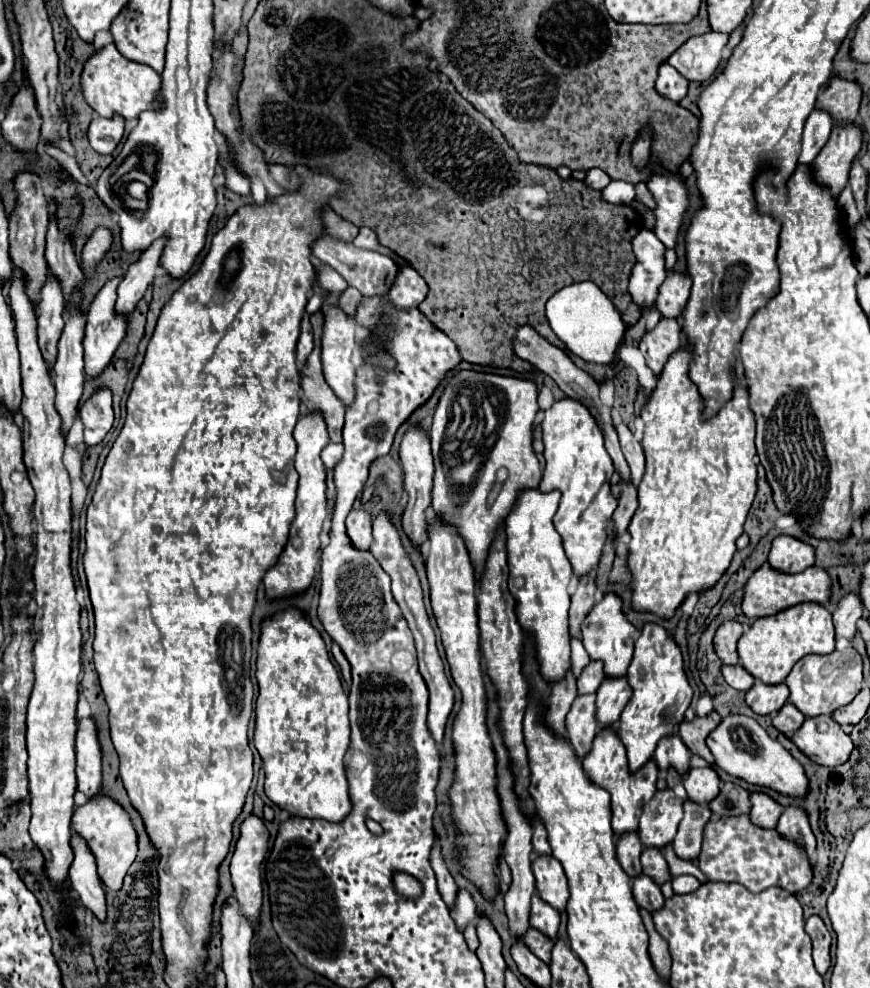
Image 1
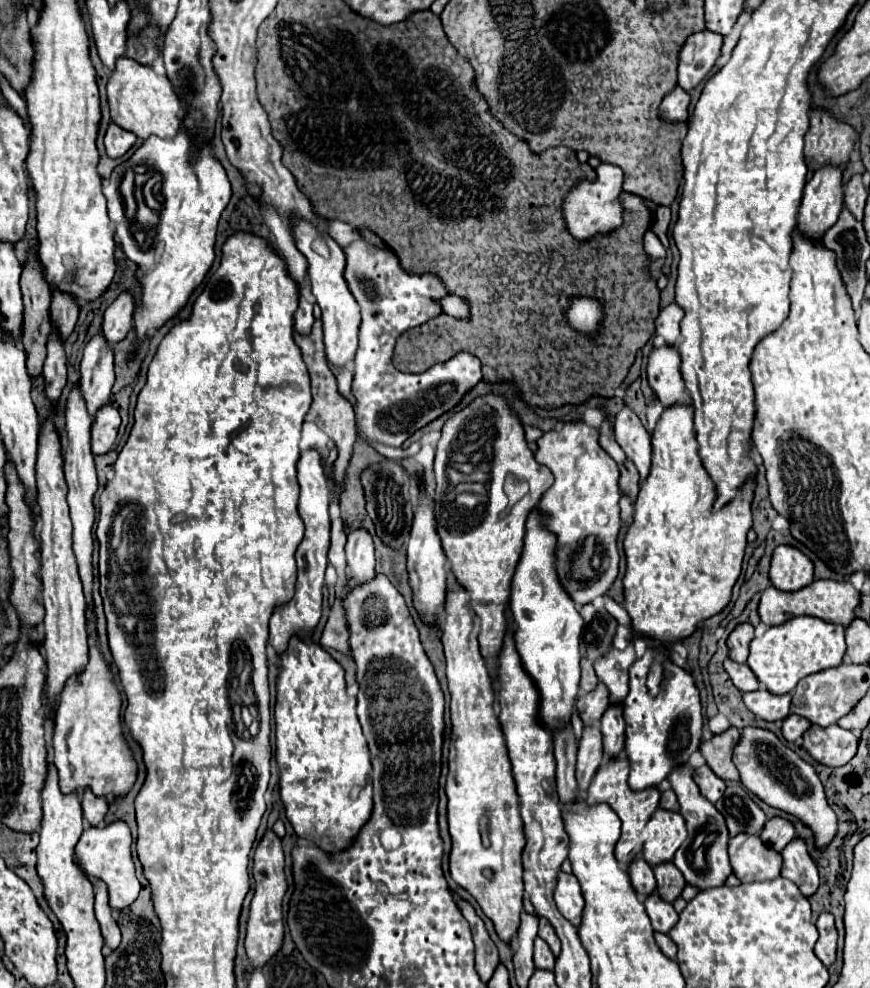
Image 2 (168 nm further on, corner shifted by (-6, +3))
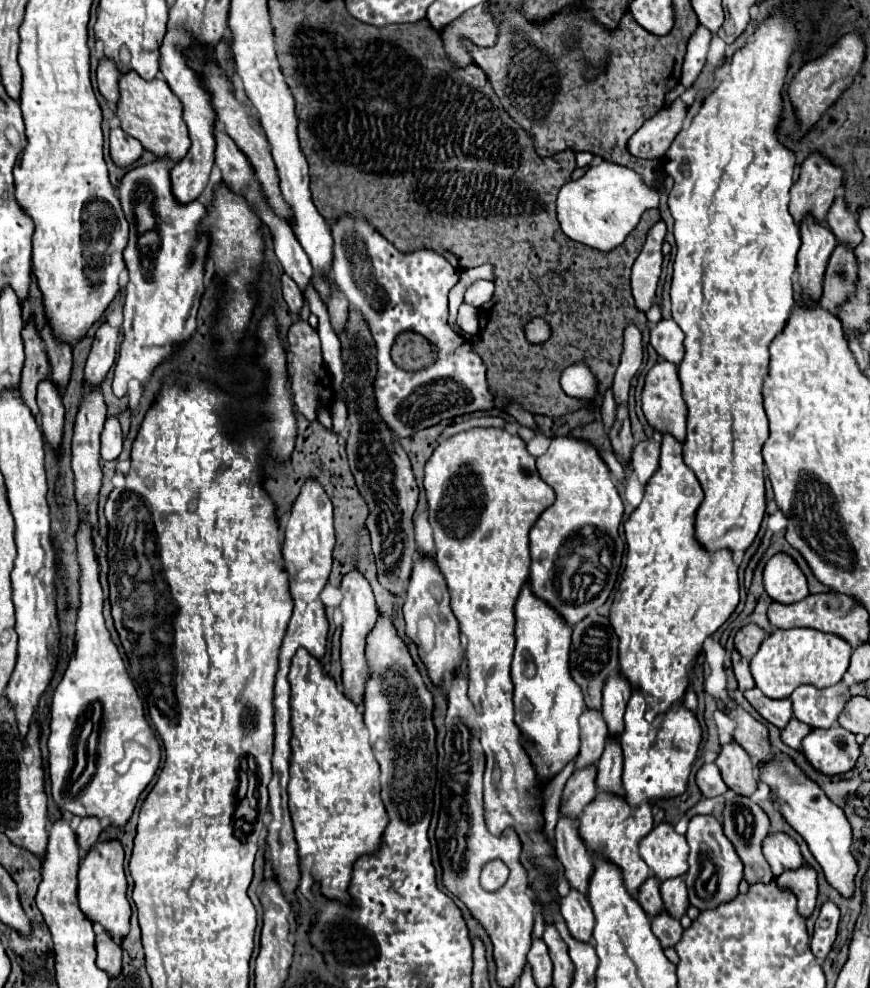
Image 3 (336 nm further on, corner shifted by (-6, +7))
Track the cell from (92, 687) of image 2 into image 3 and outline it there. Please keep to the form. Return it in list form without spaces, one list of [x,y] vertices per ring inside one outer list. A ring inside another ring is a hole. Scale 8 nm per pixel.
[[[80,524],[76,540],[78,540],[78,562],[82,568],[82,578],[80,578],[82,604],[80,604],[78,622],[76,622],[76,652],[74,652],[74,658],[70,658],[64,678],[54,692],[52,708],[50,708],[48,770],[50,770],[50,782],[52,782],[52,798],[60,812],[70,812],[80,818],[86,818],[86,816],[94,816],[98,820],[108,818],[110,826],[122,828],[128,824],[140,794],[146,790],[146,786],[154,778],[154,774],[160,766],[162,752],[160,752],[160,742],[156,738],[156,732],[152,730],[150,722],[146,720],[144,704],[136,692],[134,680],[128,674],[128,670],[122,662],[122,656],[120,656],[116,644],[112,642],[110,632],[104,624],[104,616],[102,616],[104,600],[102,600],[100,582],[98,582],[98,562],[94,560],[94,544],[90,542],[92,540],[90,530],[84,524]],[[126,740],[136,740],[142,746],[146,746],[150,750],[152,760],[150,762],[134,762],[126,774],[118,776],[114,772],[114,764],[122,760],[122,756],[124,756],[122,746]]]

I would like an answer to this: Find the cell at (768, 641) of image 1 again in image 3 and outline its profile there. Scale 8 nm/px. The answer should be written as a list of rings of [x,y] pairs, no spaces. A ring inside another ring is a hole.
[[[792,628],[792,630],[774,630],[768,636],[758,654],[750,660],[750,670],[756,682],[756,688],[772,700],[788,698],[798,686],[812,684],[816,688],[834,686],[842,680],[848,670],[852,648],[834,634],[824,634],[810,628]]]

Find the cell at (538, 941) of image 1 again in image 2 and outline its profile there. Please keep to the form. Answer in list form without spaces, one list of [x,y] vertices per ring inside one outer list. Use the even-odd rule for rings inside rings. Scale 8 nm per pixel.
[[[536,936],[536,940],[534,940],[534,964],[536,964],[536,968],[554,970],[554,954],[540,936]]]

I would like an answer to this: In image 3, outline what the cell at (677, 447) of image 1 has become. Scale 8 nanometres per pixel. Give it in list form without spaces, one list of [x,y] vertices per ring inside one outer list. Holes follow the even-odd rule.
[[[666,434],[662,440],[660,468],[646,484],[642,504],[624,524],[628,544],[626,568],[610,606],[610,626],[620,640],[620,674],[646,698],[648,722],[684,700],[690,666],[702,652],[702,642],[712,636],[738,606],[738,568],[732,560],[732,552],[718,550],[710,556],[694,540],[694,516],[702,496],[704,494],[694,472],[690,472],[682,460],[682,444]]]

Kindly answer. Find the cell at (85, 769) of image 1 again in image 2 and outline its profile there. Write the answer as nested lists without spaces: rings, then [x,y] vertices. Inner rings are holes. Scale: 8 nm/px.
[[[92,790],[82,792],[82,812],[88,826],[98,826],[104,820],[106,810],[108,810],[106,798],[98,798],[96,794],[92,794]]]

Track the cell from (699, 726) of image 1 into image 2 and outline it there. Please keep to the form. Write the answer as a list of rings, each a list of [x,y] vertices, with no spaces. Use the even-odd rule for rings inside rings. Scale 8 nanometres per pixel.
[[[730,726],[722,734],[714,734],[710,740],[702,740],[700,752],[706,764],[722,778],[722,780],[738,780],[738,770],[732,764],[732,746],[736,744],[740,730]]]

